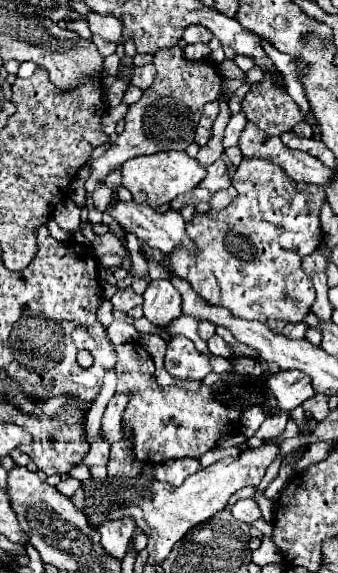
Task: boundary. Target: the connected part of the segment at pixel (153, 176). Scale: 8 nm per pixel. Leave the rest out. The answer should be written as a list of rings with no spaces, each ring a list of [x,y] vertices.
[[[176,150],[156,152],[154,156],[136,156],[122,164],[122,186],[132,192],[136,202],[146,202],[152,208],[172,202],[178,194],[190,192],[204,176],[206,168],[202,168],[186,152],[176,152]]]

